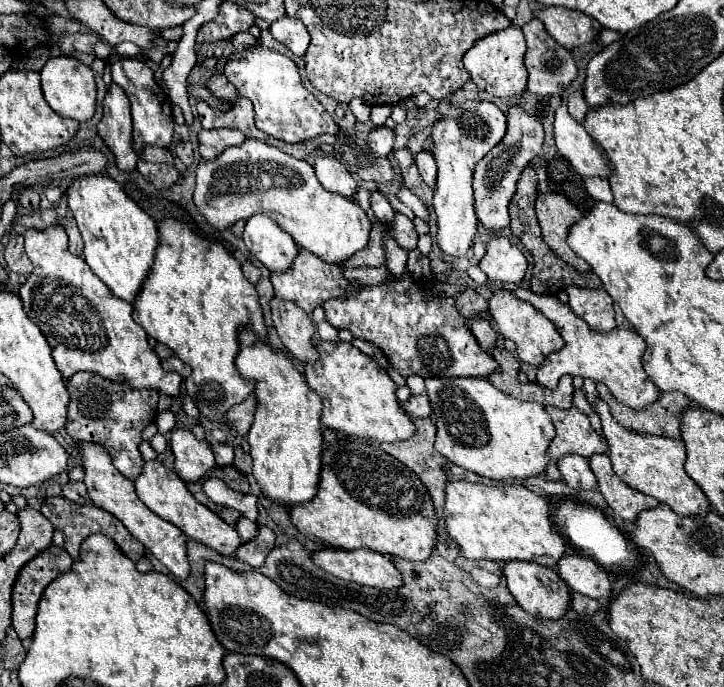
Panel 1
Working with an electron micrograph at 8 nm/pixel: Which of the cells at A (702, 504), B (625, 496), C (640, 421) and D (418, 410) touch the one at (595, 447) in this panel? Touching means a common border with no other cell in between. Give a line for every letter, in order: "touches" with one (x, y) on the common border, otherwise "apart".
A: touches (607, 442)
B: touches (597, 454)
C: apart
D: apart

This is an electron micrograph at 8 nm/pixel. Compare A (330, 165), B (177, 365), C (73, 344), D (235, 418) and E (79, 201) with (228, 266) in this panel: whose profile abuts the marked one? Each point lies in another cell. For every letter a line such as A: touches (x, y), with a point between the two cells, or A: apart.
A: apart
B: touches (186, 363)
C: touches (137, 323)
D: touches (234, 406)
E: touches (152, 264)

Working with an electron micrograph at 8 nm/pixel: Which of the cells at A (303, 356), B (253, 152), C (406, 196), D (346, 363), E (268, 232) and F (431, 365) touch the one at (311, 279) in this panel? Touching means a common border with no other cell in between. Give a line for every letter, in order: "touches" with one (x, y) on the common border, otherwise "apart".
A: touches (294, 303)
B: touches (320, 257)
C: apart
D: apart
E: touches (290, 266)
F: touches (344, 298)

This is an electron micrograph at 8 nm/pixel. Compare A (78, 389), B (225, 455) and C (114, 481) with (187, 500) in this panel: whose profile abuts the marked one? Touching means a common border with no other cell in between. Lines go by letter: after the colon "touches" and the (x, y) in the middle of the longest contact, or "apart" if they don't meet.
A: touches (140, 471)
B: apart
C: touches (156, 513)

